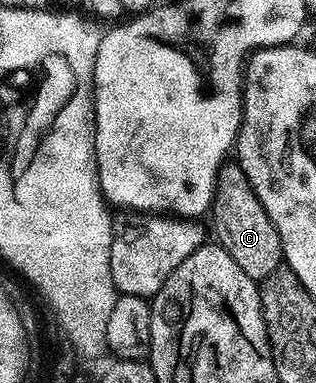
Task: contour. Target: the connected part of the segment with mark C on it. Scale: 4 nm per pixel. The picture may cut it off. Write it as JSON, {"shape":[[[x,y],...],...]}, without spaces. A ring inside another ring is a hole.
{"shape":[[[226,162],[217,171],[217,181],[213,191],[211,217],[213,216],[213,232],[216,243],[220,244],[235,263],[255,281],[263,281],[279,267],[282,267],[281,239],[279,230],[271,218],[267,218],[267,210],[263,210],[263,202],[251,190],[251,182],[247,182],[247,174],[243,174],[240,164]]]}

